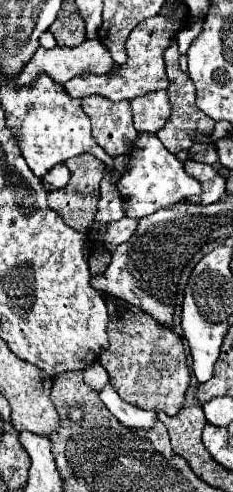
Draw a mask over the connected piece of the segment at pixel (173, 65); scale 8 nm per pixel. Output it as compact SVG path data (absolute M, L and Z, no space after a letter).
M173 38L171 40L171 46L165 48L165 64L167 64L167 76L169 76L169 86L167 86L167 96L169 96L169 102L171 102L171 116L169 120L165 122L165 128L161 128L161 132L157 132L155 136L163 142L163 146L177 154L181 150L191 150L193 146L193 138L191 138L191 132L197 132L201 136L209 136L213 132L213 124L215 120L205 116L197 104L195 104L195 86L191 82L191 78L181 70L179 66L179 48L177 48L177 40Z

